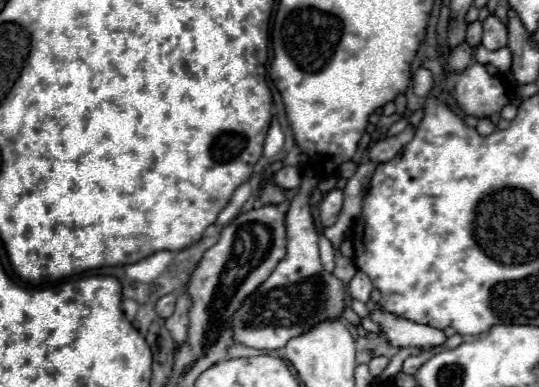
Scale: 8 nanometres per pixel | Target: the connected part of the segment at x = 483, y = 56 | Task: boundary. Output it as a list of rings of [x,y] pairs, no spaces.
[[[482,45],[476,49],[476,61],[478,63],[492,63],[498,71],[510,71],[512,65],[512,51],[508,47],[496,49],[496,51],[486,51]]]

